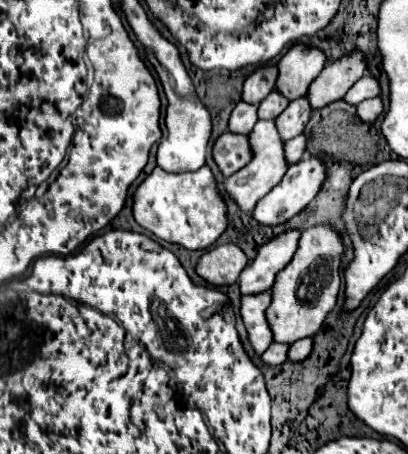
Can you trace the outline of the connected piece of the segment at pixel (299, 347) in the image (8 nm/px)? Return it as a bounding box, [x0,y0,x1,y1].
[288,339,312,361]

